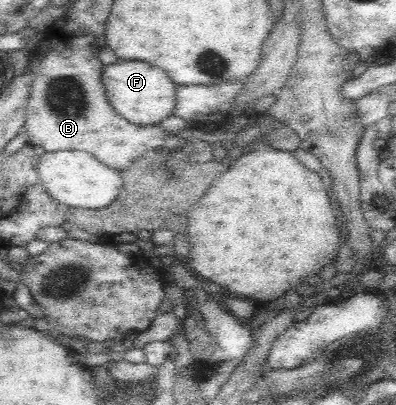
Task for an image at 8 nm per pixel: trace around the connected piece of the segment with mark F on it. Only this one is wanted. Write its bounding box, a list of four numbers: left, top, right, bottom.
[101,61,177,126]

